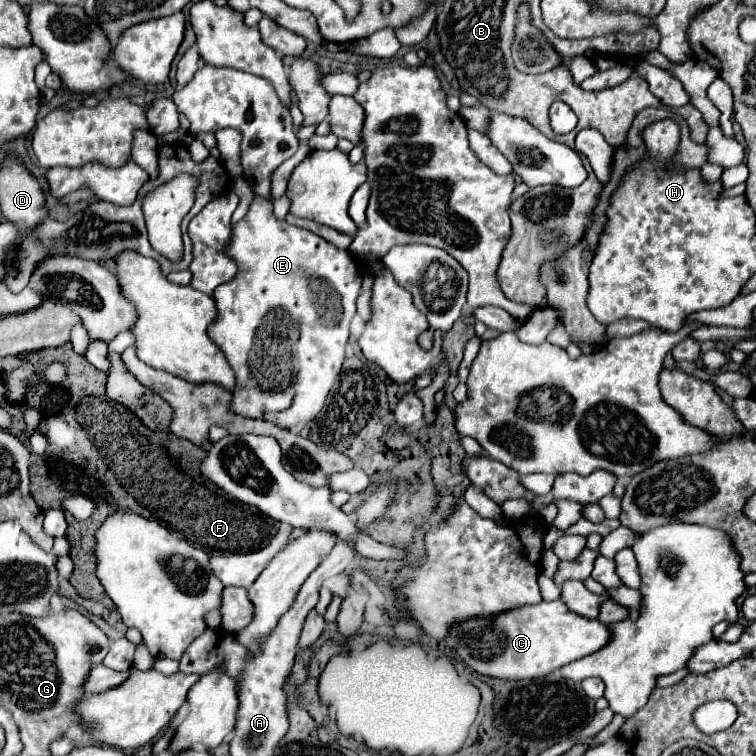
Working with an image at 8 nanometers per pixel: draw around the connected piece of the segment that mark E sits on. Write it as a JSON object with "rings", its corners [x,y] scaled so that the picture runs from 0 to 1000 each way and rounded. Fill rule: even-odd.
{"rings":[[[335,258],[329,282],[308,300],[308,313],[298,335],[311,345],[316,361],[282,388],[287,419],[276,430],[276,446],[298,467],[298,475],[311,491],[313,509],[308,515],[306,544],[329,554],[358,557],[374,567],[398,567],[427,541],[451,493],[462,427],[470,417],[470,398],[478,382],[478,361],[462,332],[440,327],[406,303],[364,290],[361,266],[345,258]],[[390,525],[396,530],[411,525],[414,538],[385,538]]]}

